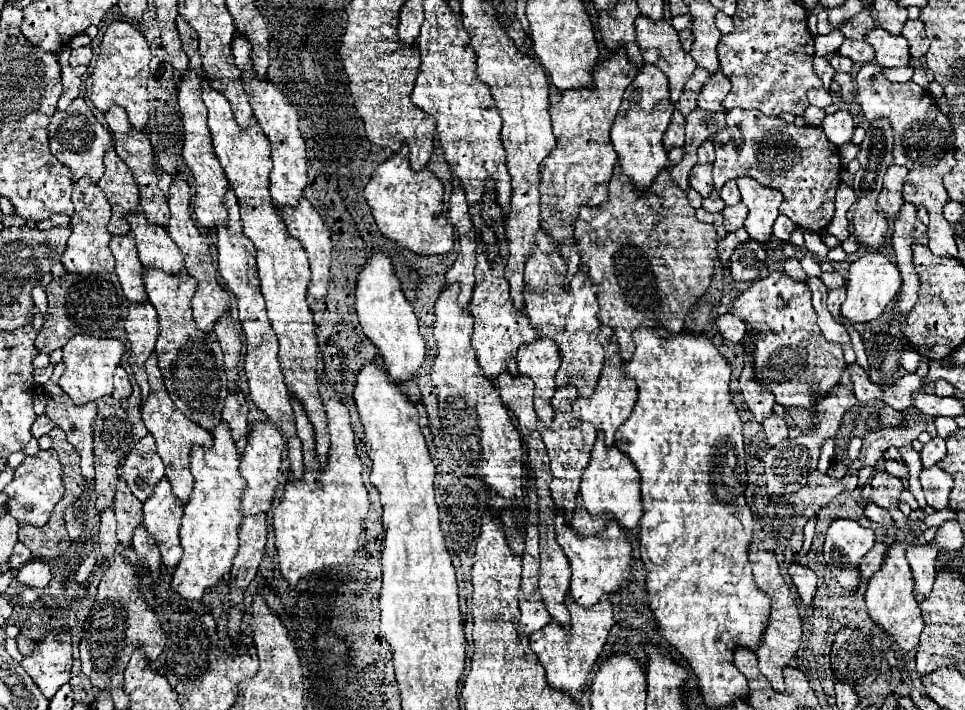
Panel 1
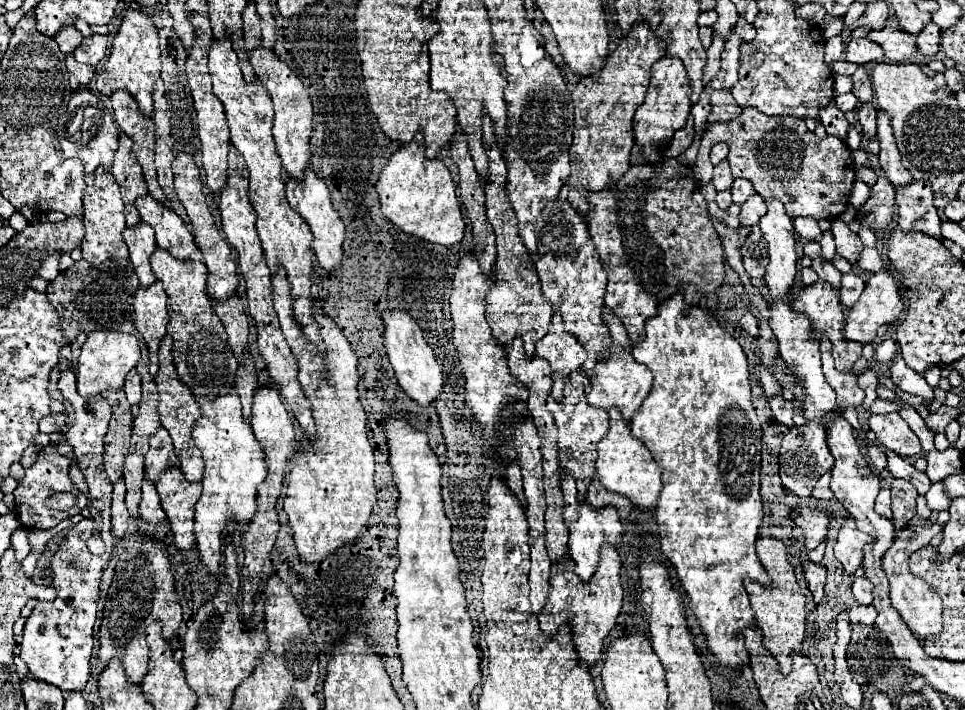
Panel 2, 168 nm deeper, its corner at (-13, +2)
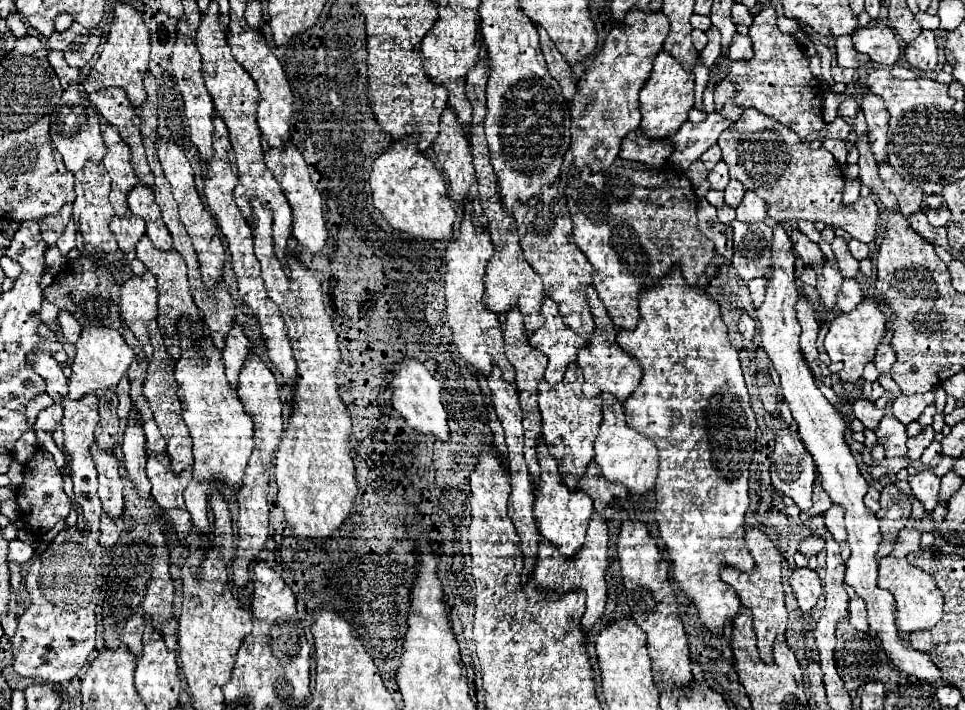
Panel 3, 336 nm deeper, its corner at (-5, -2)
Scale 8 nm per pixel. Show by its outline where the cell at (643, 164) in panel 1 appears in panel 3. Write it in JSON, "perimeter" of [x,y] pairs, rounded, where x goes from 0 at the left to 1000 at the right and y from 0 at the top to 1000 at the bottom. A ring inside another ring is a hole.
{"perimeter":[[[683,73],[662,141],[666,163],[662,177],[664,186],[675,197],[687,197],[706,180],[706,175],[712,169],[712,158],[718,152],[718,104],[691,73]]]}

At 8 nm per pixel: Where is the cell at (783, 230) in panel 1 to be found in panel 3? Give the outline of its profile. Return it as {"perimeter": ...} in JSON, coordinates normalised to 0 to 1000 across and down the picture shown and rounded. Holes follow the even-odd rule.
{"perimeter":[[[828,310],[828,313],[826,313],[826,324],[828,324],[830,330],[834,330],[840,341],[849,341],[849,327],[847,327],[847,321],[845,321],[842,313]]]}

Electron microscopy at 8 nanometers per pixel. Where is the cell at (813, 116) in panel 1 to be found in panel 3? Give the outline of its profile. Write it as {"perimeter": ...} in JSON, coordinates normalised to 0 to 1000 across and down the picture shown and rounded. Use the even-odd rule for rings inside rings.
{"perimeter":[[[851,192],[849,197],[851,197],[851,206],[853,206],[855,211],[859,211],[872,234],[876,234],[876,223],[878,223],[878,200],[865,197],[865,194],[855,194],[855,192]]]}

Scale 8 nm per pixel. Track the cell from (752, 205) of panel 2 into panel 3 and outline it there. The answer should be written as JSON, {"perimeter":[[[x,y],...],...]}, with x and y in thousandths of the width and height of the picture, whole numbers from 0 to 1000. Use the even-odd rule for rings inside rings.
{"perimeter":[[[774,270],[772,279],[768,282],[768,287],[764,290],[764,310],[772,313],[772,315],[780,315],[780,313],[789,313],[793,307],[795,307],[793,285],[784,273]]]}

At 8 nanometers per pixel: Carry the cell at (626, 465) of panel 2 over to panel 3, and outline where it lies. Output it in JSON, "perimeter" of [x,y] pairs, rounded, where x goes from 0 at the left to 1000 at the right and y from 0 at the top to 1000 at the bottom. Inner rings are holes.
{"perimeter":[[[625,555],[623,563],[625,563],[625,594],[617,617],[617,645],[615,648],[619,651],[619,656],[623,659],[625,670],[631,679],[646,682],[656,696],[675,693],[679,685],[681,651],[683,651],[679,625],[670,614],[660,611],[658,606],[652,606],[652,600],[648,597],[648,586],[646,586],[646,569],[641,569],[639,561],[635,561],[633,555]]]}

